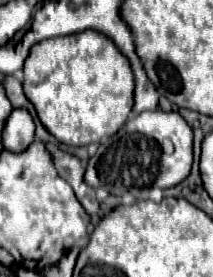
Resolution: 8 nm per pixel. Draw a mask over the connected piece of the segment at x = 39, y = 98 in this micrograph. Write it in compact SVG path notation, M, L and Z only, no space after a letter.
M96 30L34 44L24 62L22 84L42 126L66 146L88 146L90 142L100 142L104 136L112 136L128 118L134 102L130 62L108 36Z

